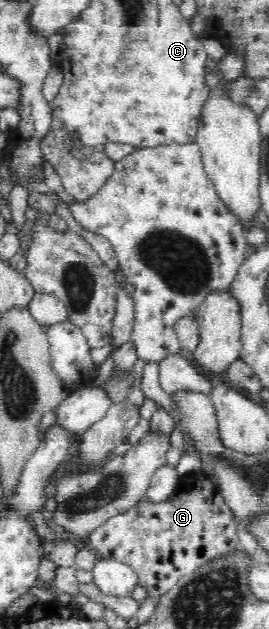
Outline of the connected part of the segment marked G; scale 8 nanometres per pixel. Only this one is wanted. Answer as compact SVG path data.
M189 476L189 479L181 487L177 486L171 497L163 503L149 503L146 497L143 497L127 511L106 519L84 540L101 558L113 559L132 567L138 575L138 583L145 587L151 598L159 599L181 574L192 572L211 558L238 547L236 523L232 520L232 512L221 493L217 493L206 483L197 483L195 478Z

